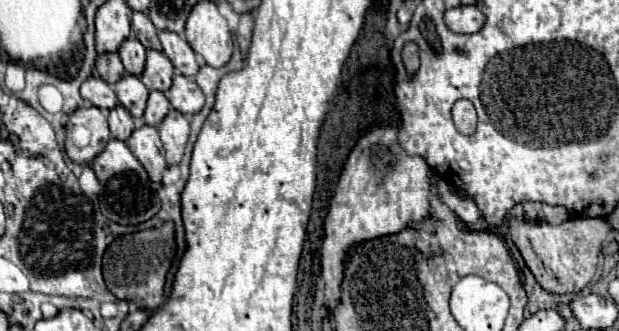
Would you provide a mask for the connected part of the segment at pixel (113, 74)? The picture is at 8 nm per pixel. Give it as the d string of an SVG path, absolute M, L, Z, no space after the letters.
M116 52L114 54L100 54L96 60L96 70L98 70L100 78L108 84L116 84L126 74L126 70L120 62L120 56Z

